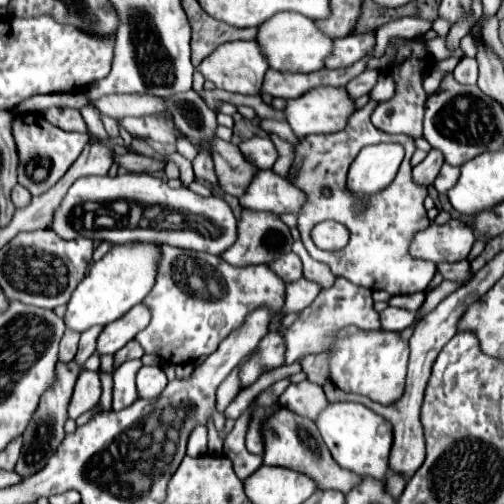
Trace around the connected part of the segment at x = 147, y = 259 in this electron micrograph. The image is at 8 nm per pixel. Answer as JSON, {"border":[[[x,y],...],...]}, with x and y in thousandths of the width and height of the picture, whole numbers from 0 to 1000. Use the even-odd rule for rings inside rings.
{"border":[[[262,478],[226,486],[198,518],[183,522],[175,546],[159,558],[159,565],[143,581],[143,593],[135,597],[135,617],[127,625],[131,649],[163,661],[190,641],[214,645],[238,633],[254,613],[282,601],[286,589],[298,581],[310,558],[317,514],[321,514],[317,482]]]}

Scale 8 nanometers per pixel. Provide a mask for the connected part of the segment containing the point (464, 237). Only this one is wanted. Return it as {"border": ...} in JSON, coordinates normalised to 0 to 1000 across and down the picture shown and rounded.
{"border":[[[893,435],[881,446],[857,442],[849,454],[825,462],[813,502],[817,510],[845,514],[857,522],[901,522],[929,510],[944,470],[933,446],[913,435]]]}

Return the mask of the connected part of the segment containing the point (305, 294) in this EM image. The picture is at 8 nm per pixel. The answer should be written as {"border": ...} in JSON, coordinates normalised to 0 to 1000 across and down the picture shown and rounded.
{"border":[[[595,554],[583,562],[567,565],[567,601],[560,621],[579,621],[579,617],[599,617],[603,609],[611,609],[627,585],[635,581],[635,569],[627,569],[619,558]]]}

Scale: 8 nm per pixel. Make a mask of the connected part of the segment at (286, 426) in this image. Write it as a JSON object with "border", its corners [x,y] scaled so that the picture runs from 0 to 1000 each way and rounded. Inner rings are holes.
{"border":[[[552,812],[532,835],[528,835],[532,855],[544,859],[544,867],[524,867],[528,879],[528,895],[524,895],[524,919],[528,923],[552,923],[552,927],[567,927],[567,931],[583,931],[595,938],[607,938],[631,970],[667,970],[679,974],[683,982],[718,954],[718,946],[706,946],[702,938],[671,927],[659,915],[655,895],[647,891],[647,879],[639,875],[623,835],[607,831],[607,827],[591,827],[587,819],[575,819],[571,812]]]}

